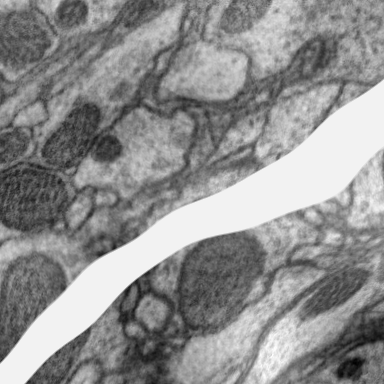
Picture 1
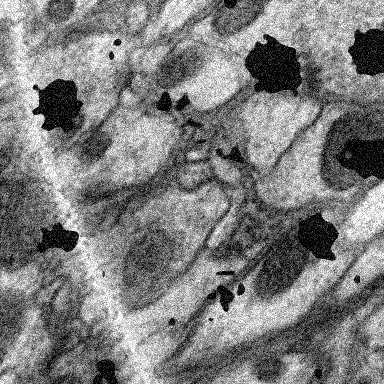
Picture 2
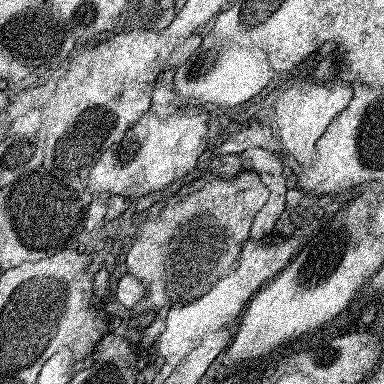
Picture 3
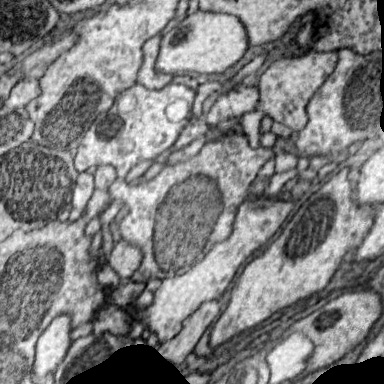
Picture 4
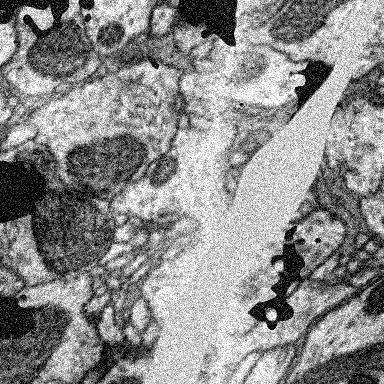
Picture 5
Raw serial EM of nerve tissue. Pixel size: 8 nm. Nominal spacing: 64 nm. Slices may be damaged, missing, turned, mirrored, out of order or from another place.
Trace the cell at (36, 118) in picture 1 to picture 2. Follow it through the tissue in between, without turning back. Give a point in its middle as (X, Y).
(2, 131)

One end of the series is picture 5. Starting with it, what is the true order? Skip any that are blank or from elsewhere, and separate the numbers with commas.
5, 2, 3, 4, 1

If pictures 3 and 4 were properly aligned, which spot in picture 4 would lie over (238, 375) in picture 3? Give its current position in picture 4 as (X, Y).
(233, 340)

